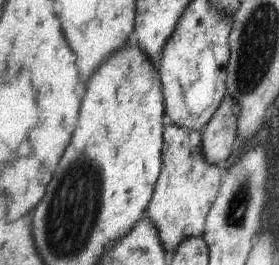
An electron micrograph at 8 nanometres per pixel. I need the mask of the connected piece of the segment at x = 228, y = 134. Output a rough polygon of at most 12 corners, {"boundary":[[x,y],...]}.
{"boundary":[[224,94],[200,131],[209,164],[227,161],[240,106]]}

